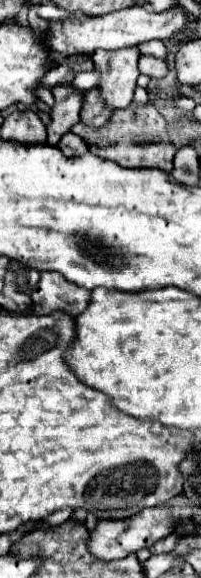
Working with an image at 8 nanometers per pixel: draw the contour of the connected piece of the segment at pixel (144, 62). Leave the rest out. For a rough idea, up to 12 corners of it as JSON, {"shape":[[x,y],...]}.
{"shape":[[140,56],[140,72],[162,80],[168,64],[154,56]]}

